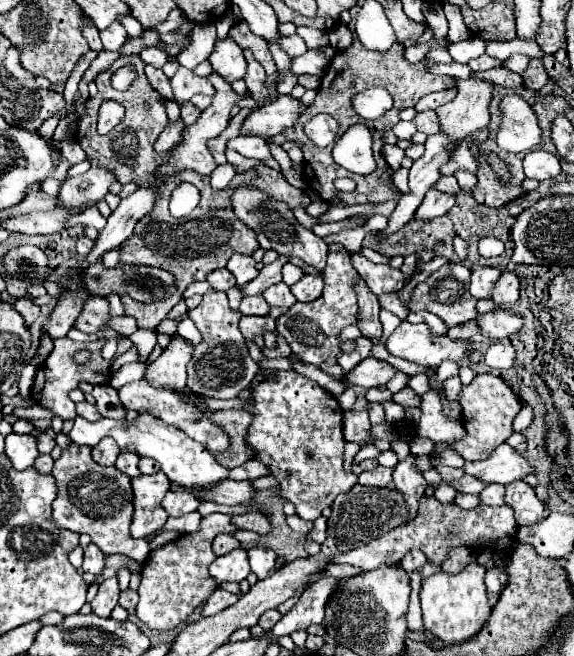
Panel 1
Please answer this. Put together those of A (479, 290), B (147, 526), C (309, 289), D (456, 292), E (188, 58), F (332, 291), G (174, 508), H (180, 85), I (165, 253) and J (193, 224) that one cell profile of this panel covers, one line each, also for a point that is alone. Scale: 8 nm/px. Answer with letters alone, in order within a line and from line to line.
A
B
C
D
E
F
G
H
I J

